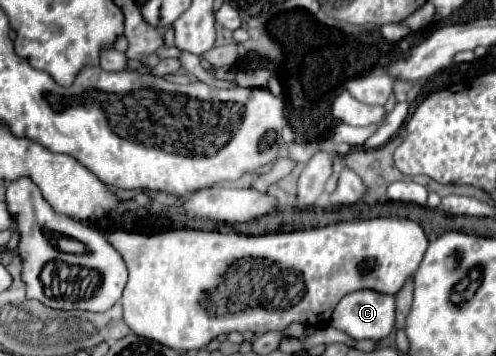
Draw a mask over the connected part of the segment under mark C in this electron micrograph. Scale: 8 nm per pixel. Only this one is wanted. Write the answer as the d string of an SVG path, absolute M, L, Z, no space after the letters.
M373 290L351 292L337 304L329 324L355 340L383 340L395 326L395 298Z

